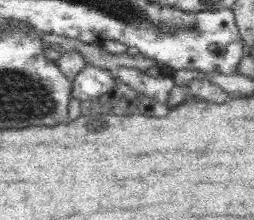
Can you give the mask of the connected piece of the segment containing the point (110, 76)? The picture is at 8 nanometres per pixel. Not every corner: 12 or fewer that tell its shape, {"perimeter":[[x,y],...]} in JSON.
{"perimeter":[[87,64],[71,96],[94,102],[119,81],[113,71]]}

